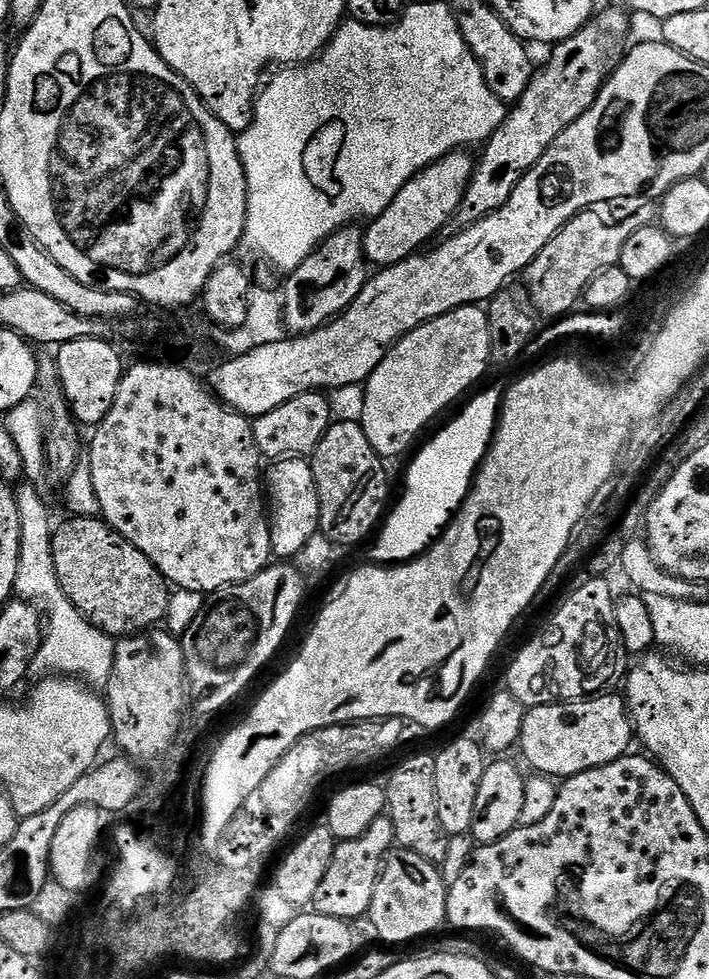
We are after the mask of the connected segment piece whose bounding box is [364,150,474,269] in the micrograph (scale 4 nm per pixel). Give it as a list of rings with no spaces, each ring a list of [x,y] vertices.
[[[464,150],[449,152],[447,156],[436,160],[428,168],[417,172],[415,176],[410,178],[410,182],[406,182],[406,186],[402,186],[402,190],[398,190],[394,202],[390,202],[390,206],[386,206],[384,213],[375,217],[367,225],[369,228],[366,228],[364,232],[364,258],[369,265],[381,269],[388,267],[390,264],[402,262],[407,256],[417,255],[429,243],[427,240],[431,236],[437,235],[436,237],[439,237],[441,235],[439,232],[443,233],[445,231],[452,215],[460,209],[460,203],[466,194],[468,183],[472,180],[474,160],[473,157],[468,157],[468,154]]]

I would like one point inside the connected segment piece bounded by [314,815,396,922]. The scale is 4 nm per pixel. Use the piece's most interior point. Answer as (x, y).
(346, 892)

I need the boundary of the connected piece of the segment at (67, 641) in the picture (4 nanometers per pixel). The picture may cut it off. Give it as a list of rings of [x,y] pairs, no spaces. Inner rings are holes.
[[[21,531],[18,546],[18,574],[14,574],[13,593],[19,599],[36,605],[46,617],[42,628],[40,649],[32,660],[31,671],[37,672],[37,677],[47,678],[53,674],[75,678],[89,686],[107,685],[110,674],[114,670],[114,654],[117,641],[98,630],[85,616],[77,610],[60,589],[58,574],[54,570],[54,546],[44,544],[45,572],[40,583],[40,536],[36,532]],[[48,615],[48,616],[47,616]]]

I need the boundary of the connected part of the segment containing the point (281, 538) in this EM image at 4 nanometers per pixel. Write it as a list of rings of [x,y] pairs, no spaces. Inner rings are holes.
[[[298,456],[269,463],[266,468],[266,496],[270,501],[270,542],[273,557],[284,562],[291,561],[299,557],[306,542],[317,535],[320,527],[320,503],[311,463]]]

